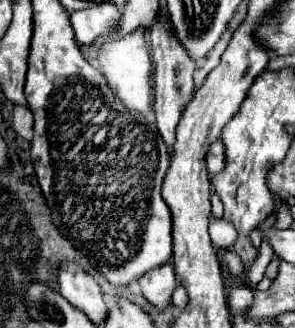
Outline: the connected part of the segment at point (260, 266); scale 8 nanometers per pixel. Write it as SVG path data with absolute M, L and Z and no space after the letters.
M264 243L262 245L262 253L260 253L260 257L252 263L252 267L248 269L248 285L250 287L254 287L254 285L258 285L260 281L262 281L262 277L264 277L264 269L266 269L266 265L270 263L270 257L272 257L272 251L268 249L268 245Z

